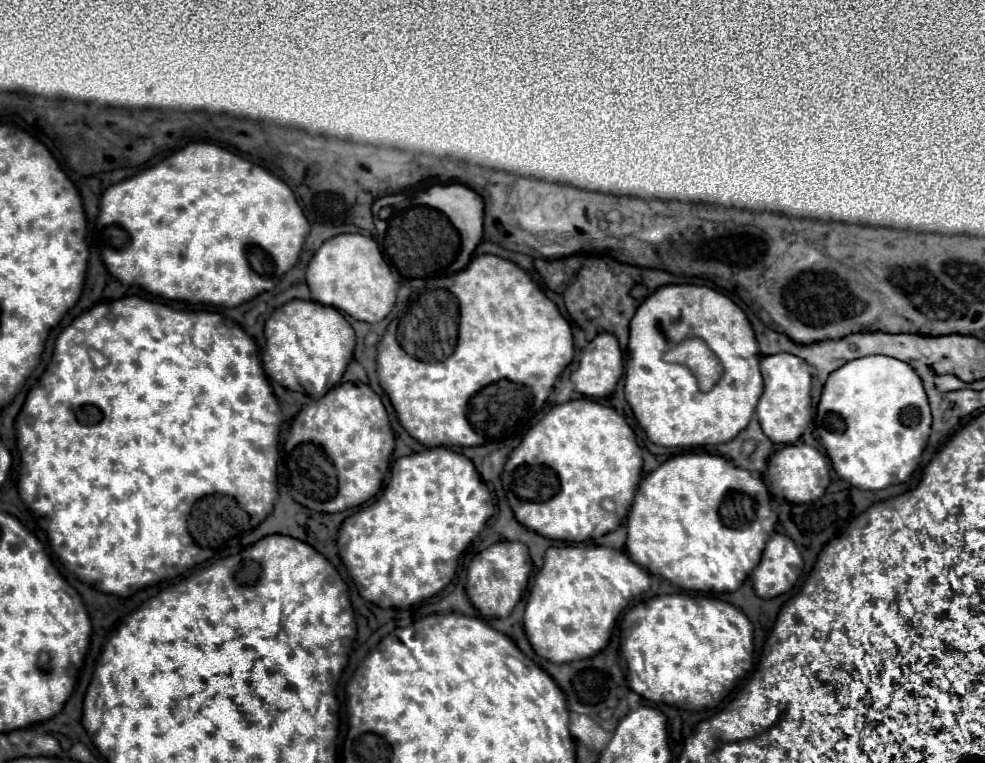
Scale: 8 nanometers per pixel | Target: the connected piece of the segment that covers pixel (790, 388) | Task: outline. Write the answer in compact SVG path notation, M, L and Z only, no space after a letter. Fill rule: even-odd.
M774 354L760 360L760 372L764 378L764 394L756 407L756 416L764 434L774 444L794 444L813 418L812 368L794 354Z

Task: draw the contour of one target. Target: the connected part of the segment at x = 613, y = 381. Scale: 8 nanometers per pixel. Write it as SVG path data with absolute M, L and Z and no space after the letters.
M598 334L582 352L578 370L570 380L576 392L590 398L610 396L622 376L622 352L614 334Z

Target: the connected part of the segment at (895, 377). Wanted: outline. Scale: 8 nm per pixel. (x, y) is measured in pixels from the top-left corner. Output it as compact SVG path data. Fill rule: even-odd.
M864 356L830 374L816 412L816 430L836 474L860 490L906 482L920 464L930 424L922 380L912 366L890 356Z

